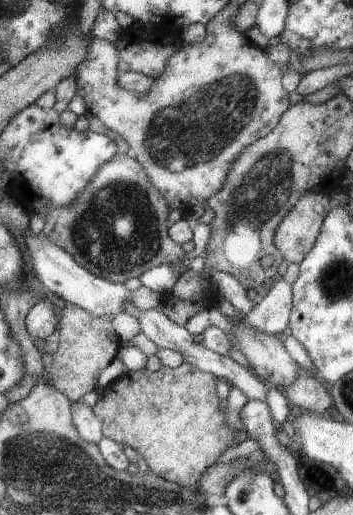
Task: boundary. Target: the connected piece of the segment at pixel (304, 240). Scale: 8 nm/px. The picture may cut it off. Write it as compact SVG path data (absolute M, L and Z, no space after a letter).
M306 192L303 193L301 199L288 212L285 218L279 224L273 236L273 244L282 252L282 257L286 263L298 265L307 255L317 241L317 236L321 231L321 224L325 221L325 217L329 215L332 206L330 198L320 193Z

